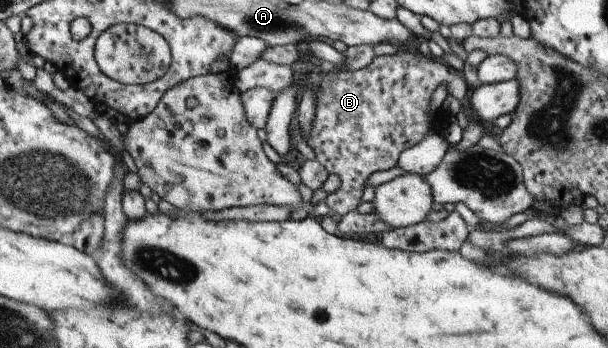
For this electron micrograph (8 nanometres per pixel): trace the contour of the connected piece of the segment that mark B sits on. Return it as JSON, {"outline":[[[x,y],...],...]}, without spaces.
{"outline":[[[413,45],[407,46],[399,46],[397,47],[397,51],[394,54],[382,55],[382,56],[373,56],[373,59],[358,70],[347,71],[333,71],[330,72],[325,71],[325,69],[320,69],[320,71],[312,71],[307,78],[306,86],[301,88],[301,91],[306,91],[307,88],[315,88],[316,89],[316,108],[314,109],[313,121],[311,122],[311,129],[308,137],[303,140],[309,147],[311,147],[314,153],[314,159],[317,160],[317,163],[320,163],[326,170],[327,173],[333,173],[333,175],[337,175],[339,178],[339,188],[335,193],[327,195],[324,200],[325,205],[327,205],[329,212],[335,218],[346,214],[348,211],[351,211],[353,208],[356,208],[359,205],[359,198],[361,195],[361,191],[363,189],[363,183],[366,181],[367,177],[371,175],[373,172],[380,172],[381,170],[390,170],[391,168],[396,167],[396,163],[398,162],[399,154],[407,148],[413,147],[416,143],[419,143],[425,136],[429,136],[433,134],[435,131],[441,131],[441,124],[446,123],[447,113],[441,109],[442,105],[436,109],[436,115],[433,117],[431,114],[428,114],[428,110],[430,109],[430,99],[433,90],[447,79],[451,79],[452,72],[449,68],[441,61],[440,58],[435,59],[434,57],[425,57],[420,54]]]}

